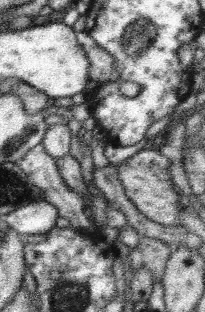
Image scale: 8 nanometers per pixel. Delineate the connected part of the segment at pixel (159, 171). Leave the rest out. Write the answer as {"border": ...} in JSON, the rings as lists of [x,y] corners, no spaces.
{"border":[[[150,146],[140,150],[138,154],[132,154],[132,158],[128,158],[126,162],[120,162],[116,165],[116,171],[125,195],[146,218],[164,226],[183,226],[180,214],[186,212],[187,208],[177,203],[178,192],[174,189],[172,179],[167,177],[170,164],[172,161],[168,157]]]}

